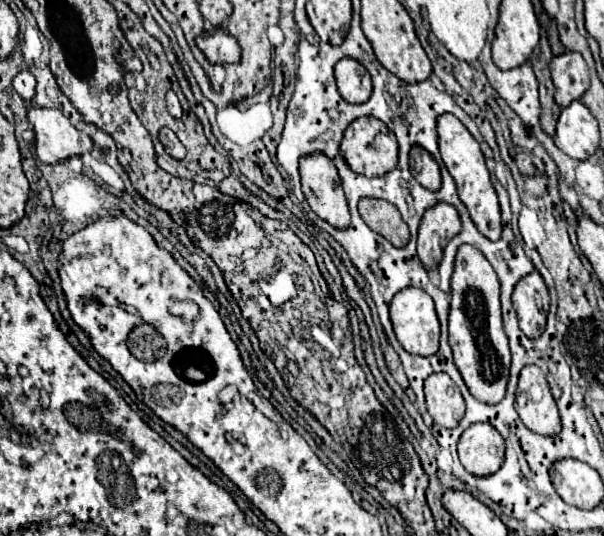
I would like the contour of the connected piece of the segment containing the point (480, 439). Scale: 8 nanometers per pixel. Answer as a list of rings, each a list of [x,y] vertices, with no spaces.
[[[474,423],[462,433],[458,455],[468,473],[476,477],[492,475],[502,467],[504,439],[492,425]]]

